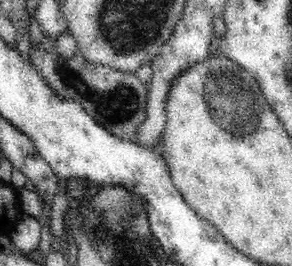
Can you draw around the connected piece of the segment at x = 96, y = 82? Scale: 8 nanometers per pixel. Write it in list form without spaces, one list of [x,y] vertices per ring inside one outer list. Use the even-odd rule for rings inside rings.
[[[28,38],[28,41],[30,41],[30,44],[28,44],[28,59],[34,63],[34,66],[52,90],[55,90],[64,98],[76,100],[108,132],[132,141],[134,128],[144,119],[145,107],[147,106],[145,83],[138,78],[135,72],[122,72],[117,68],[104,66],[103,64],[93,65],[76,52],[74,71],[66,76],[63,73],[70,64],[66,57],[59,55],[55,49],[48,52],[42,46],[36,46],[30,38]]]

